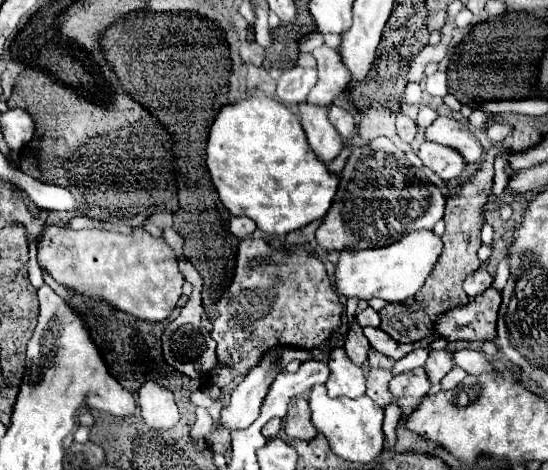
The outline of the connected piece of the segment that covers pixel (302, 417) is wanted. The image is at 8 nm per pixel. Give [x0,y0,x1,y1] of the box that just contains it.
[283,396,317,440]

